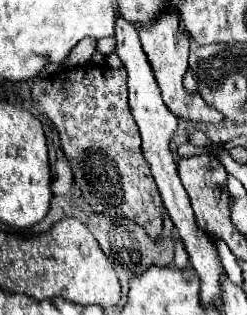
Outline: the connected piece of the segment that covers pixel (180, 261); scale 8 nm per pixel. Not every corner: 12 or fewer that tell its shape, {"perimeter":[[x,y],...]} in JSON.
{"perimeter":[[175,239],[175,267],[189,267],[189,257],[179,239]]}

